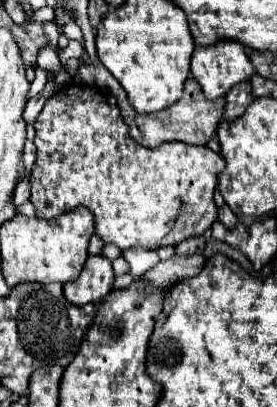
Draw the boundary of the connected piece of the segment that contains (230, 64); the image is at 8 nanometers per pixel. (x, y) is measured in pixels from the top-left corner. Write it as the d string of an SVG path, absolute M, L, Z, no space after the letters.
M223 39L213 47L197 47L191 59L191 75L201 85L207 99L227 95L227 91L255 73L245 47Z

